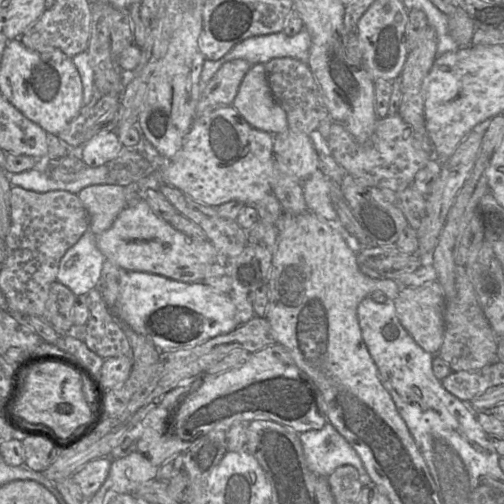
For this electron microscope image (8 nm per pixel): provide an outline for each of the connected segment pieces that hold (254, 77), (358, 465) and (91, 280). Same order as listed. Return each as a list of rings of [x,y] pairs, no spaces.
[[[264,64],[250,67],[232,106],[257,130],[276,135],[288,128],[286,112],[271,93]]]
[[[332,424],[301,433],[299,437],[306,464],[313,473],[328,477],[339,466],[351,465],[357,469],[363,487],[375,486],[357,452]]]
[[[88,230],[61,258],[57,281],[68,287],[75,296],[87,294],[91,289],[98,288],[105,259],[97,247],[96,235]]]

